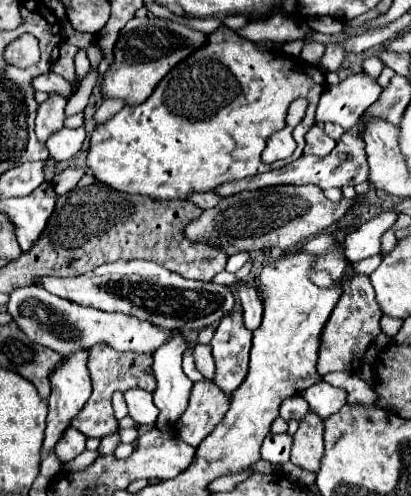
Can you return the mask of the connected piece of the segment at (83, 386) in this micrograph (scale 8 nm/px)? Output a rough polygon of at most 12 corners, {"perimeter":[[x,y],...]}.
{"perimeter":[[89,350],[63,358],[49,376],[45,442],[55,442],[91,396]]}

